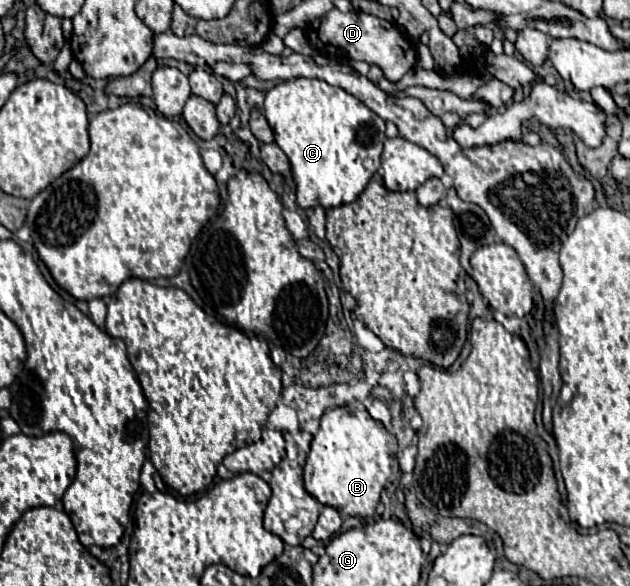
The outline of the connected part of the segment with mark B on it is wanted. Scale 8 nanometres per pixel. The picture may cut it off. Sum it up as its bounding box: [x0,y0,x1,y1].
[303,407,391,517]

